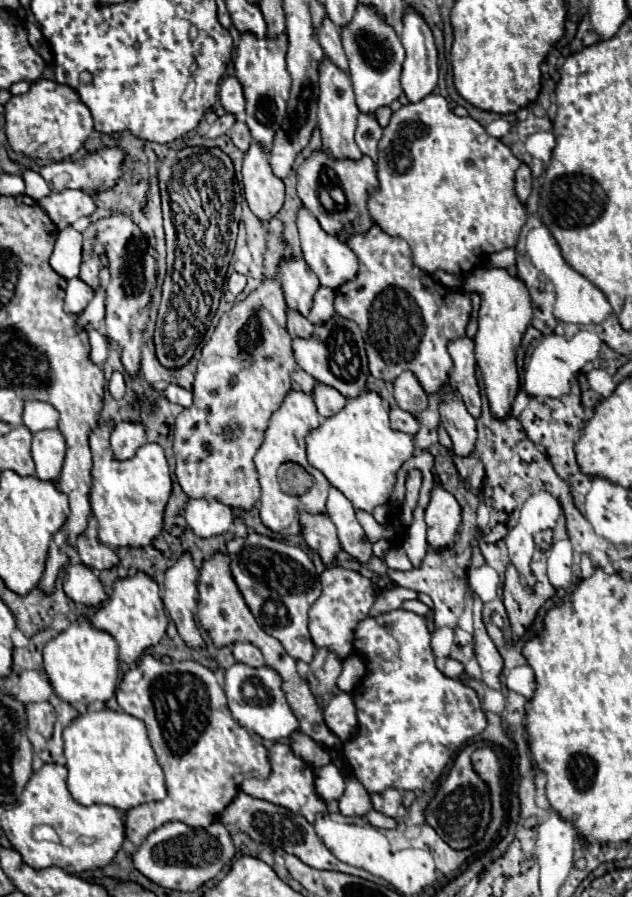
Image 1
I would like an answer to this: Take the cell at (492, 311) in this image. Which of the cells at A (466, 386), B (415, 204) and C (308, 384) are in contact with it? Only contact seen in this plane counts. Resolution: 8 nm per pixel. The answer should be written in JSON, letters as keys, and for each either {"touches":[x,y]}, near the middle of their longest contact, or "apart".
{"A":{"touches":[474,352]},"B":{"touches":[473,269]},"C":"apart"}

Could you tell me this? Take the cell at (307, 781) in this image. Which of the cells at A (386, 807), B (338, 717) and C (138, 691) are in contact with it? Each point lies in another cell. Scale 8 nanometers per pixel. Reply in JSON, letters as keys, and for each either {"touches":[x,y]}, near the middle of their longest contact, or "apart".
{"A":"apart","B":"apart","C":{"touches":[258,777]}}

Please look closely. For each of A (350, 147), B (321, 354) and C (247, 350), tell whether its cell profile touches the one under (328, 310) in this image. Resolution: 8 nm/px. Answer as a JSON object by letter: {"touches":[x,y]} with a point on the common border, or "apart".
{"A":"apart","B":{"touches":[326,321]},"C":"apart"}

